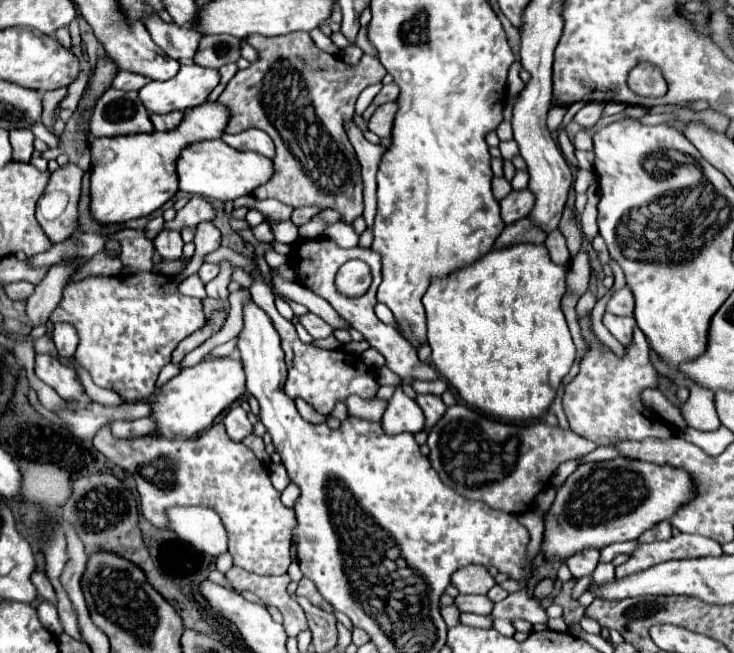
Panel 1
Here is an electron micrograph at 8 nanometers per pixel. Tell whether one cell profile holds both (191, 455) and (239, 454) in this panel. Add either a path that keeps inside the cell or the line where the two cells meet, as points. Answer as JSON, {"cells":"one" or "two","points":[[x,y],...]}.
{"cells":"one","points":[[229,453]]}

